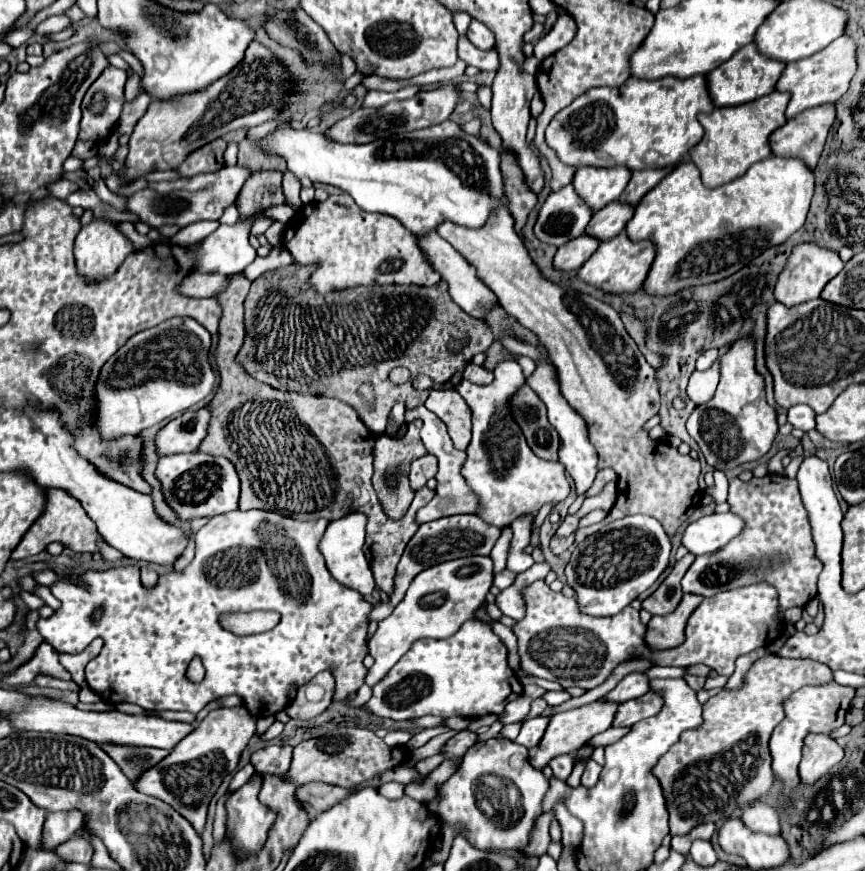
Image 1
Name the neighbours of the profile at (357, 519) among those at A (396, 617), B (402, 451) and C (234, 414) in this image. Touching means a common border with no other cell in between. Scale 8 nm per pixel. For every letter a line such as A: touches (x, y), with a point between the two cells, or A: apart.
A: apart
B: apart
C: touches (364, 541)

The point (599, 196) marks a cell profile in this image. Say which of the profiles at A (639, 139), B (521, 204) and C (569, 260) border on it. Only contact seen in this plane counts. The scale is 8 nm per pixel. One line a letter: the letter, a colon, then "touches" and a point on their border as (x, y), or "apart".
A: touches (605, 167)
B: apart
C: apart

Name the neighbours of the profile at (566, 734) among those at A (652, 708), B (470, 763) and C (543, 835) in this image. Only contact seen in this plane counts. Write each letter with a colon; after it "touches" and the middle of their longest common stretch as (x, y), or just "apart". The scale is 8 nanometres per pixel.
A: touches (614, 714)
B: touches (530, 763)
C: apart

